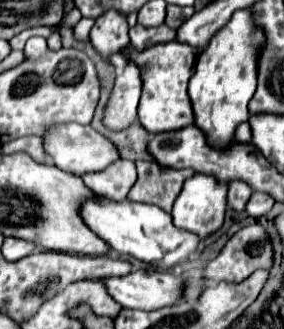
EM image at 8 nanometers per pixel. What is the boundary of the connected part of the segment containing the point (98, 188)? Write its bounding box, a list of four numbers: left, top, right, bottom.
[84,159,136,201]

